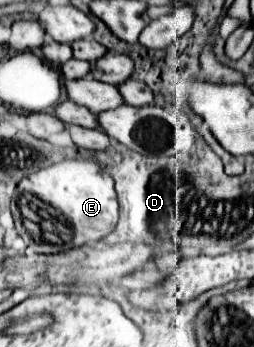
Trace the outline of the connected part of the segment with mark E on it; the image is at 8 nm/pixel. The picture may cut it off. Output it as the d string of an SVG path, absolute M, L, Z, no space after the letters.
M62 161L44 169L38 169L34 175L22 179L16 187L18 195L30 191L38 195L42 203L50 203L70 227L74 227L74 247L86 245L88 241L100 241L110 235L118 221L118 199L114 191L112 177L92 161Z

